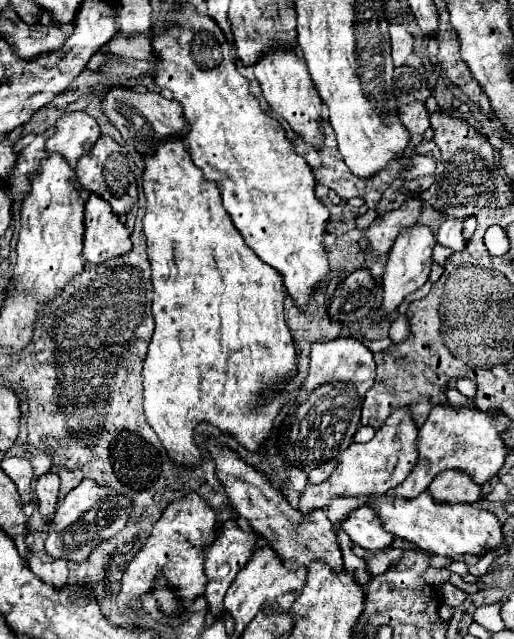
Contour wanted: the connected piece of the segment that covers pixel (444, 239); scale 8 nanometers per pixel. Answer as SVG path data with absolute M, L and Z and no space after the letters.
M447 218L445 224L441 224L435 232L437 236L437 244L451 248L453 252L461 252L461 248L465 248L463 236L461 236L461 222L459 220L451 220Z

